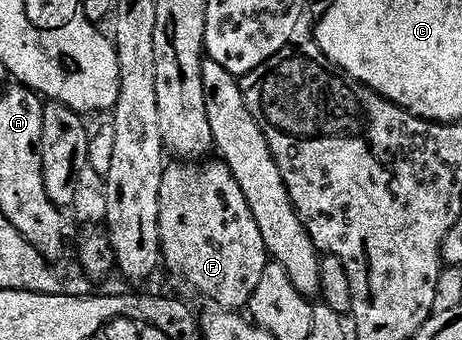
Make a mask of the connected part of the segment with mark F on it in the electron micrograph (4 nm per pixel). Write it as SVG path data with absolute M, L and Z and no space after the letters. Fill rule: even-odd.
M177 160L166 165L165 175L161 181L159 188L159 240L161 241L161 256L163 266L169 269L169 274L177 282L182 282L185 286L190 286L197 294L202 294L205 298L210 298L214 302L214 307L220 308L225 312L235 312L235 304L239 304L242 308L248 307L251 296L255 292L259 280L263 277L265 267L271 261L271 255L265 248L263 240L263 232L259 232L259 224L255 220L255 216L251 212L251 208L247 204L247 196L243 196L243 188L239 188L239 184L235 180L235 176L231 172L231 168L224 160L216 160L217 162L209 162L210 160Z

